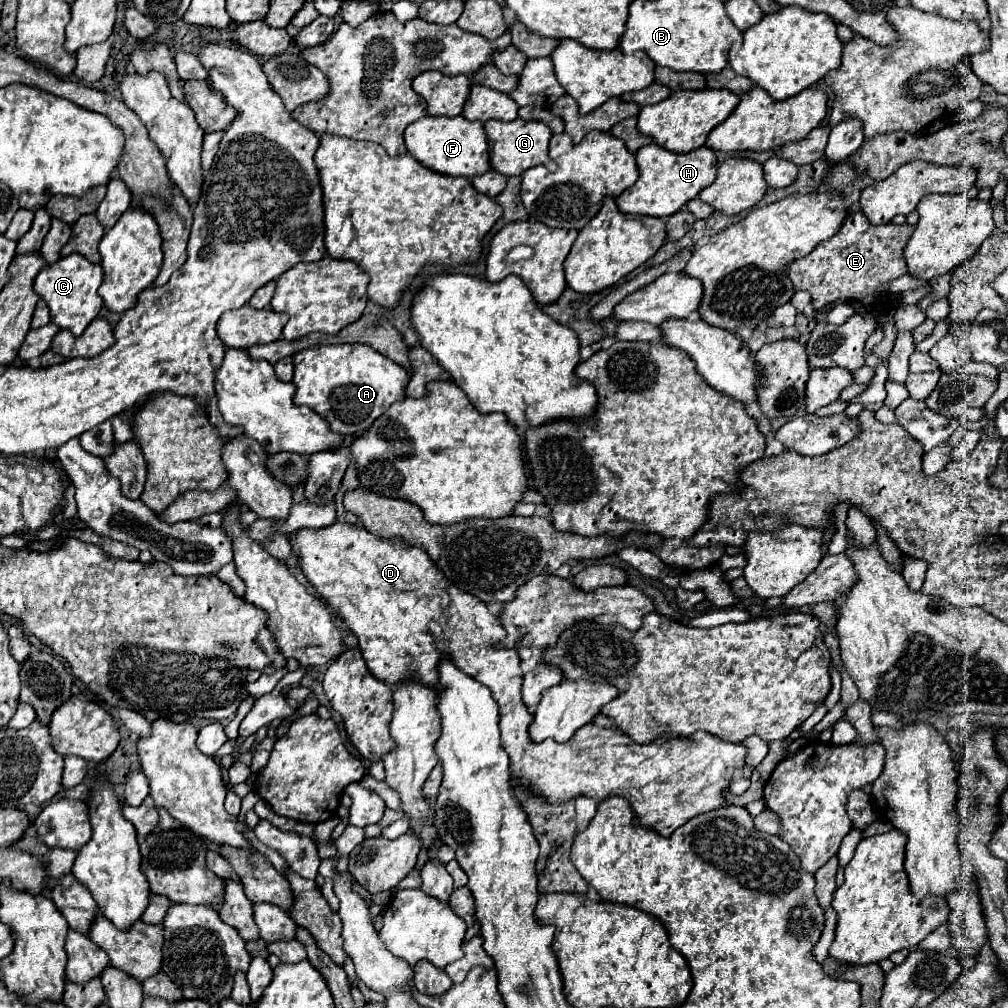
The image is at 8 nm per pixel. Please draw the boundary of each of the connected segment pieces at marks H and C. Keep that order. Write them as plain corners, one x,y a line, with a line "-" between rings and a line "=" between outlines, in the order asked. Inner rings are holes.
657,143
645,145
637,151
639,179
633,187
621,193
615,201
621,213
627,215
649,215
649,217
669,217
677,213
687,201
695,199
705,187
715,181
717,159
709,147
699,147
689,153
673,153
=
73,253
69,257
63,257
53,265
47,265
35,277
33,289
37,291
37,295
43,301
37,303
31,327
37,329
37,327
43,327
43,325
47,325
51,321
59,329
71,329
73,335
81,335
87,329
87,325
99,315
99,311
103,307
103,299
97,293
101,281
103,281
101,265
95,265
95,263
87,261
85,257
81,257
77,253
-
49,309
51,309
51,317
49,317

